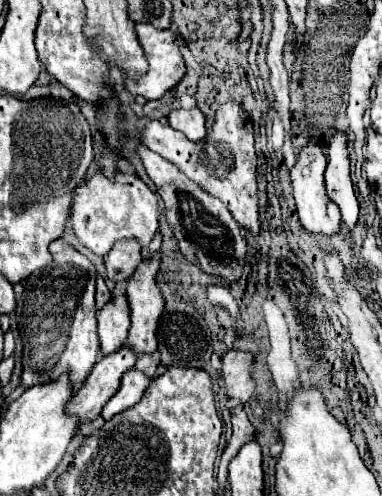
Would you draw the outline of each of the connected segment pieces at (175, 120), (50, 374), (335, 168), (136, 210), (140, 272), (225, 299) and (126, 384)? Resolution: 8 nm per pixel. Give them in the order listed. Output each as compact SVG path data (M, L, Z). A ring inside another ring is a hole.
M198 108L190 110L172 110L168 114L168 124L188 136L192 142L202 140L206 136L206 116Z
M62 238L50 244L50 252L54 256L52 264L30 274L16 306L18 330L24 344L22 384L26 388L46 384L66 370L70 370L72 384L80 386L96 364L100 350L94 308L94 264Z
M334 132L334 136L330 138L328 144L328 166L326 166L326 188L328 188L328 196L332 202L338 204L340 212L342 212L342 222L346 226L354 226L358 220L358 200L352 188L352 180L350 180L350 156L348 156L348 136L346 132Z
M94 170L94 174L88 174L86 182L76 188L70 224L78 240L96 256L106 256L114 242L124 238L138 238L142 246L148 246L158 230L158 200L146 182L136 176L116 174L116 180L110 182L100 170Z
M154 252L148 260L144 260L136 272L132 274L132 278L128 278L126 284L126 296L130 302L130 318L132 318L132 326L130 326L130 334L128 334L128 346L138 354L150 354L156 350L156 328L158 328L158 320L164 312L164 296L162 290L156 284L156 274L160 268L160 252Z
M212 286L210 290L208 290L208 298L212 300L212 302L218 302L220 306L224 306L224 308L228 308L230 312L232 312L232 316L236 316L238 318L238 306L236 306L236 302L234 302L234 298L232 298L232 294L226 290L226 288L220 288L220 286Z
M128 370L124 374L124 378L122 378L120 390L102 408L102 418L110 420L114 414L132 408L146 394L148 386L150 386L150 378L144 372L140 372L140 370Z

